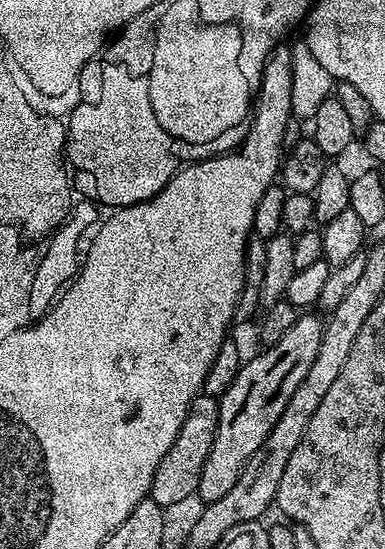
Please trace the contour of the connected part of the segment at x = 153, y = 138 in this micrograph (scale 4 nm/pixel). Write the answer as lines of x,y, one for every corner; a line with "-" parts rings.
141,71
138,77
136,77
136,94
130,94
130,96
132,96
132,98
128,98
130,102
118,104
118,106
120,106
120,108
118,108
118,114
120,114
120,116
118,116
116,122
114,122
112,138
106,136
106,130
104,130
104,136
94,138
94,136
90,136
90,134
96,134
96,132
100,134
102,130
94,130
94,128
92,128
90,132
86,130
86,134
84,134
84,138
86,138
86,140
82,142
84,148
72,146
72,152
76,152
76,156
78,156
76,162
80,162
80,166
86,168
86,170
90,170
92,174
98,172
96,178
100,180
100,184
104,184
104,186
100,186
100,190
102,190
100,194
102,194
106,200
110,200
110,208
123,208
150,200
155,194
162,192
162,188
166,188
166,184
171,182
178,174
176,154
172,151
172,147
174,147
173,138
164,131
162,124
158,124
156,110
150,108
147,73
145,71

